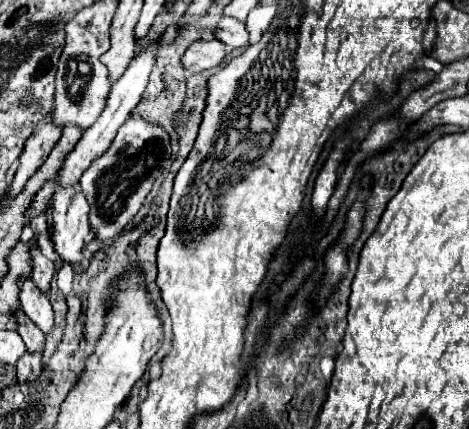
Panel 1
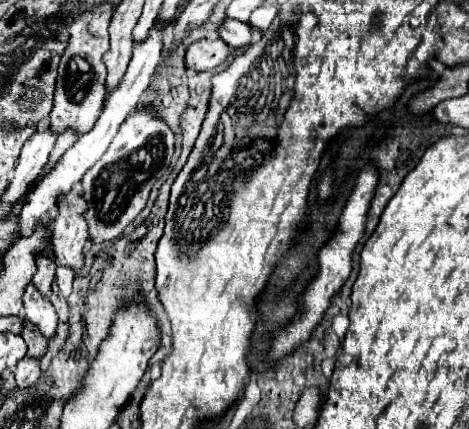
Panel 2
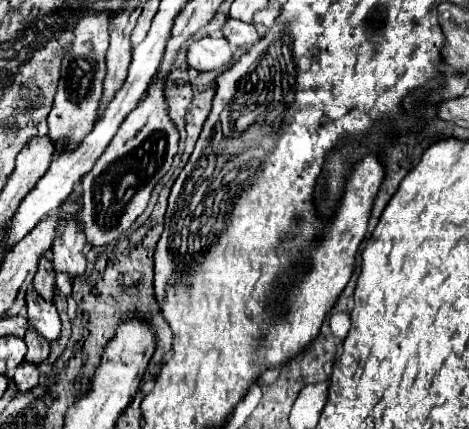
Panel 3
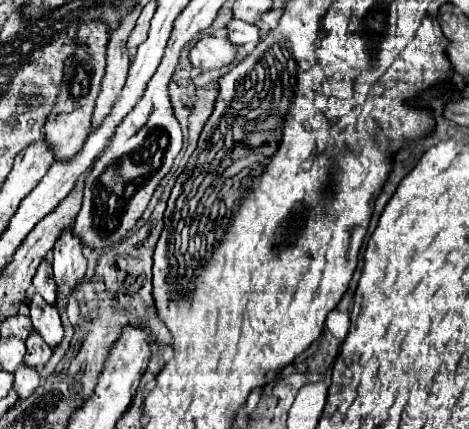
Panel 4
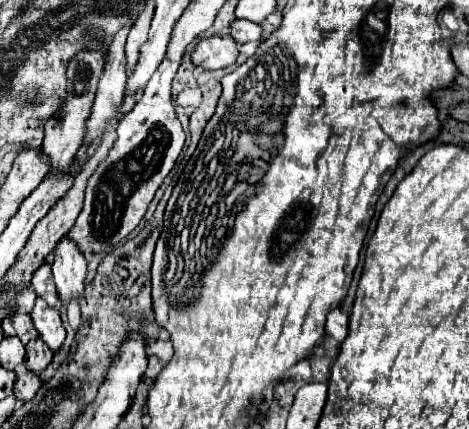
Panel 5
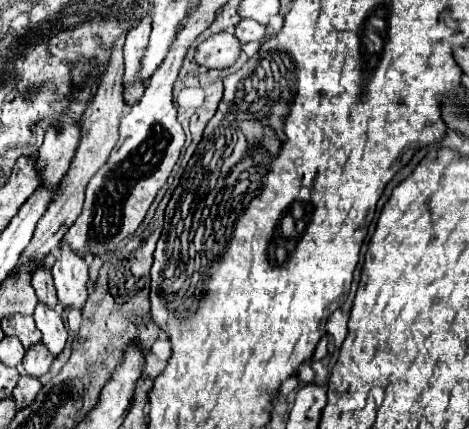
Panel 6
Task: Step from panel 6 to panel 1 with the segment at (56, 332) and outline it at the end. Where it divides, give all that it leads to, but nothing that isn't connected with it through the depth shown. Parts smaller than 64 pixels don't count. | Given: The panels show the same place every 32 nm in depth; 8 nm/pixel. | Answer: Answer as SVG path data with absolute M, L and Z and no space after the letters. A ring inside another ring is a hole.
M26 280L20 288L20 302L24 314L44 332L48 334L54 328L54 310L46 294L42 294L32 280Z

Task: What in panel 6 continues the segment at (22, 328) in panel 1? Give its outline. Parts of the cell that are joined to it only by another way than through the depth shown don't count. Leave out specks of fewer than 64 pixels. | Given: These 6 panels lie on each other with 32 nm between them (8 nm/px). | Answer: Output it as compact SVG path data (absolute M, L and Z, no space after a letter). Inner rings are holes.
M36 344L30 350L26 350L22 366L28 376L40 378L40 376L48 374L52 362L54 362L54 356L48 352L48 348L44 348L44 344Z

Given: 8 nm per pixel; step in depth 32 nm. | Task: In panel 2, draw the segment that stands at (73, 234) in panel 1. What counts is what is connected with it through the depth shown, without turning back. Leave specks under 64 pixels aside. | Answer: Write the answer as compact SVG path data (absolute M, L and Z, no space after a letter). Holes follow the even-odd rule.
M68 192L60 202L60 212L52 224L52 250L56 266L72 268L80 272L84 268L84 244L88 240L86 220L84 220L84 198L82 192Z

